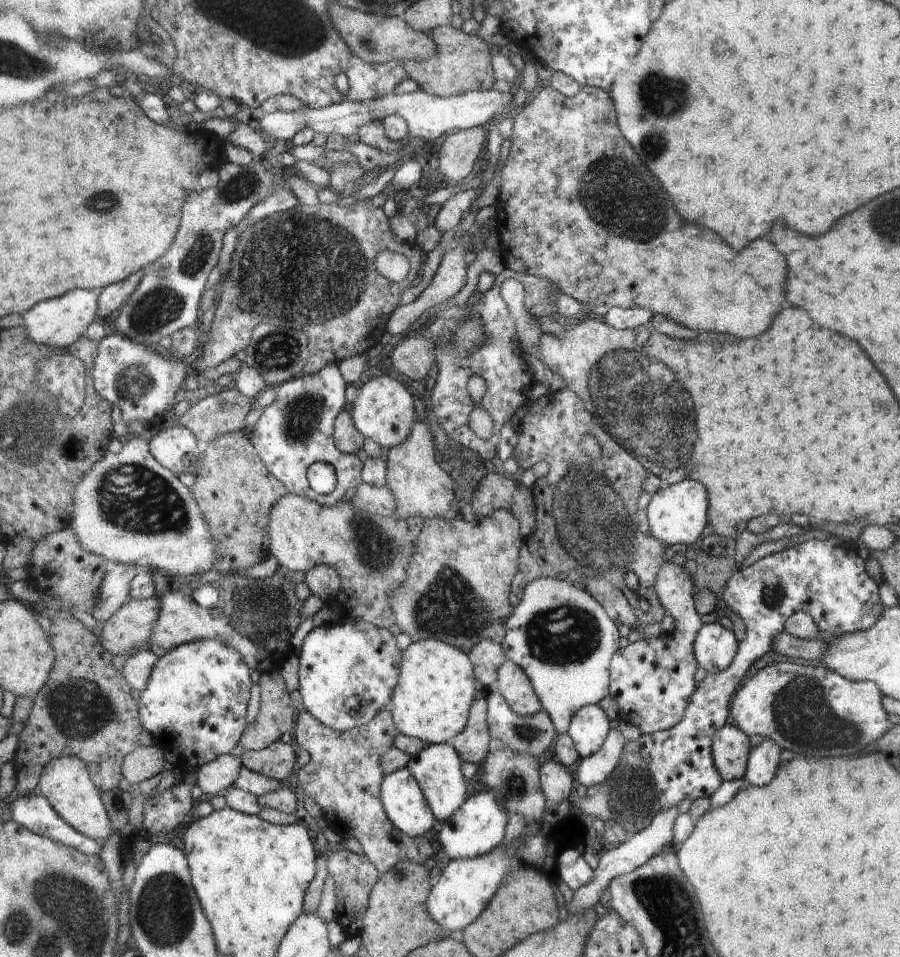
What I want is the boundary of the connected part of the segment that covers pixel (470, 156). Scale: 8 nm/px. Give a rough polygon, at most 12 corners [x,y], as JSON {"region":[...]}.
{"region":[[479,126],[453,131],[436,144],[434,167],[458,184],[486,140]]}

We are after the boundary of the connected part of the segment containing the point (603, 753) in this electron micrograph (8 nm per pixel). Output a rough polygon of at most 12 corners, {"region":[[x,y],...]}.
{"region":[[614,728],[598,752],[579,761],[579,782],[604,782],[616,768],[624,736]]}

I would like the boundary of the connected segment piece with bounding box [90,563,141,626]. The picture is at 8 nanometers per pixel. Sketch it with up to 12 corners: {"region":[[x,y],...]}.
{"region":[[116,564],[108,572],[91,614],[106,624],[132,599],[141,568]]}

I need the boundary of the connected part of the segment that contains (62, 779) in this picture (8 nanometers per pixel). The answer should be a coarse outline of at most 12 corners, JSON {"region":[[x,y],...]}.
{"region":[[52,761],[38,792],[73,827],[104,842],[116,832],[88,763]]}

